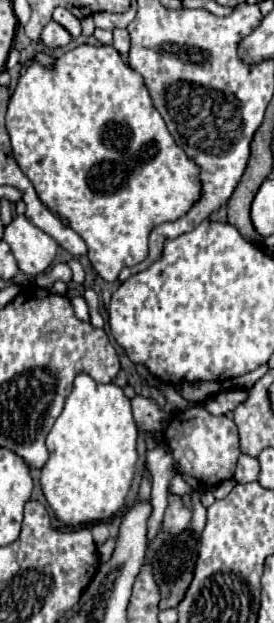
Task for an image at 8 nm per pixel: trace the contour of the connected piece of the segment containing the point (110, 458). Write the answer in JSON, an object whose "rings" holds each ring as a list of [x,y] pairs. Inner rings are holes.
{"rings":[[[77,374],[73,390],[65,400],[63,412],[53,424],[45,444],[49,450],[49,460],[41,470],[41,488],[61,522],[69,526],[83,522],[95,524],[111,518],[123,506],[137,464],[137,424],[133,418],[131,400],[117,384],[99,384],[89,374]]]}

